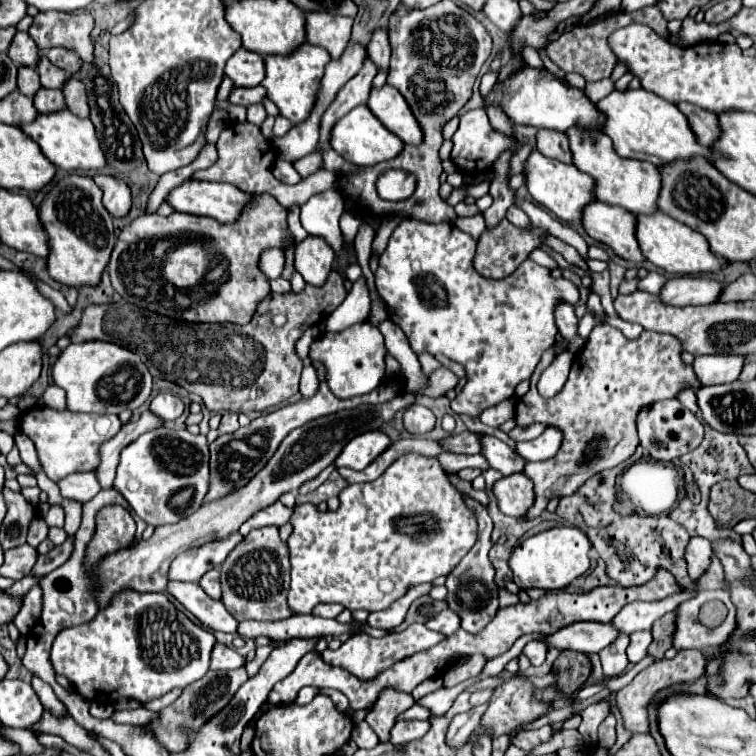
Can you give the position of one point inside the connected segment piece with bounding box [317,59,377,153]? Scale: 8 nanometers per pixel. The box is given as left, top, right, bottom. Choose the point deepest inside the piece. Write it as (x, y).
(356, 92)

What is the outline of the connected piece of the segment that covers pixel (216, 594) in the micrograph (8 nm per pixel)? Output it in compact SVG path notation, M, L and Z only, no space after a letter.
M213 569L213 571L209 571L209 573L205 573L203 577L201 577L201 581L199 581L199 585L201 585L201 589L209 595L209 597L213 597L215 601L219 601L221 599L221 583L219 583L219 569Z

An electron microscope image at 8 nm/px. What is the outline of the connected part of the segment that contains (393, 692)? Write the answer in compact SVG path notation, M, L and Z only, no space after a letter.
M385 687L367 713L365 721L379 735L381 741L389 741L389 729L395 725L395 717L413 705L411 693L403 693L393 687Z

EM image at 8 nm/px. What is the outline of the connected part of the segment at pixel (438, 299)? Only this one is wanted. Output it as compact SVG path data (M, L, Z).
M405 219L393 231L379 259L375 283L387 301L391 321L405 331L417 355L443 353L463 365L467 385L451 409L479 417L483 409L511 397L523 379L531 379L543 351L555 343L555 301L567 299L575 305L579 289L567 279L551 279L547 267L529 259L509 277L493 283L477 275L473 255L475 239L453 223Z

